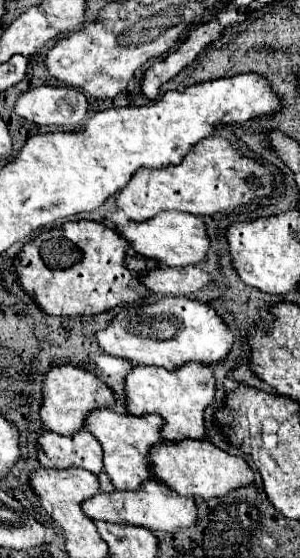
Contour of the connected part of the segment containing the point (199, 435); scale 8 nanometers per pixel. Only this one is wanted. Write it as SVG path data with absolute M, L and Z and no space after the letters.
M187 362L177 370L165 370L159 366L135 366L125 376L125 408L129 414L145 416L157 414L163 418L161 436L169 442L181 442L185 438L205 440L203 410L213 404L215 378L209 366Z

